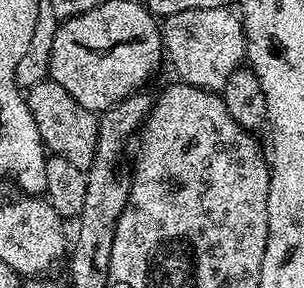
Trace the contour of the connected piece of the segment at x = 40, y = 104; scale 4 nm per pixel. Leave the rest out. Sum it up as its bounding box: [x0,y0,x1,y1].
[26,77,98,172]

